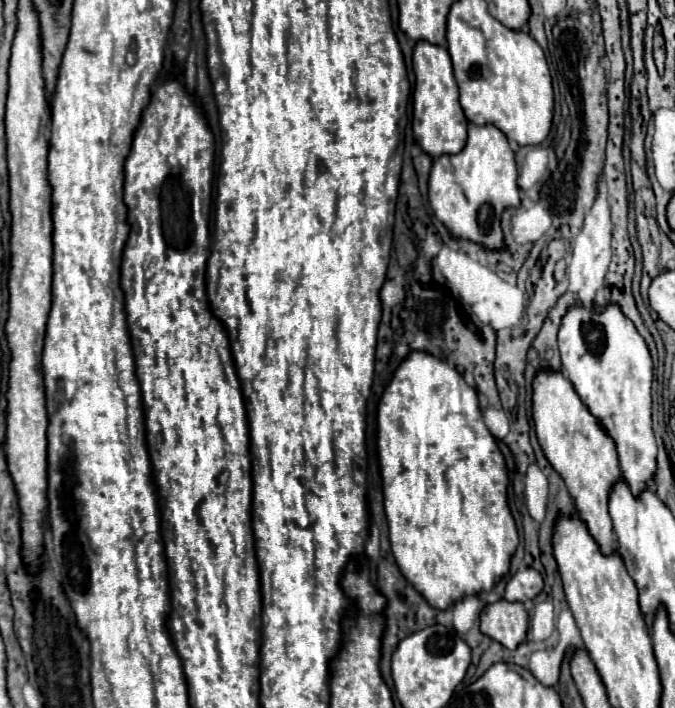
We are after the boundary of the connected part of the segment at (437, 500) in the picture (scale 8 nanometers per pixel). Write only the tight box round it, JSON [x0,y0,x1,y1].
[377,351,519,609]

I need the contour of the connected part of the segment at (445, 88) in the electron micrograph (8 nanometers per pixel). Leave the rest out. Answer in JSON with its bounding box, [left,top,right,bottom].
[413,41,467,159]

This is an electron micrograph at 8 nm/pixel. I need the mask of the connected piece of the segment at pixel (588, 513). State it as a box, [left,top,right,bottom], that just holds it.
[533,375,621,555]

